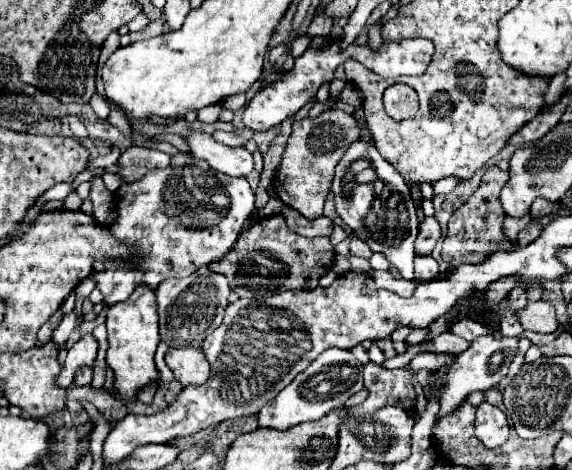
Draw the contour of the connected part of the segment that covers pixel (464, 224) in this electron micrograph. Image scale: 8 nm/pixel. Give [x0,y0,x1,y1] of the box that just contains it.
[442,165,508,267]

